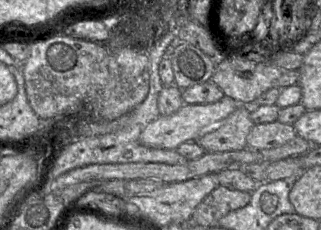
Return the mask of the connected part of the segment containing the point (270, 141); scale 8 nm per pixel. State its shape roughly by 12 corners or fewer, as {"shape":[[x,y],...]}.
{"shape":[[278,121],[255,124],[247,148],[279,147],[297,136],[293,125]]}

